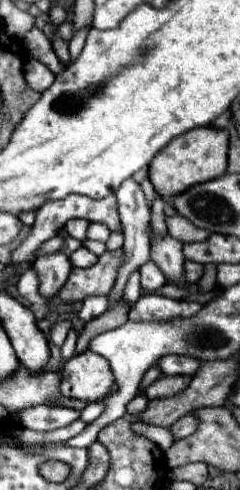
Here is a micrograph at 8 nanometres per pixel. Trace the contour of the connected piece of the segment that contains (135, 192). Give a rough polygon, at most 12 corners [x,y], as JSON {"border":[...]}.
{"border":[[128,178],[118,188],[124,226],[124,260],[108,294],[124,296],[128,276],[150,260],[146,226],[150,208],[140,184]]}

